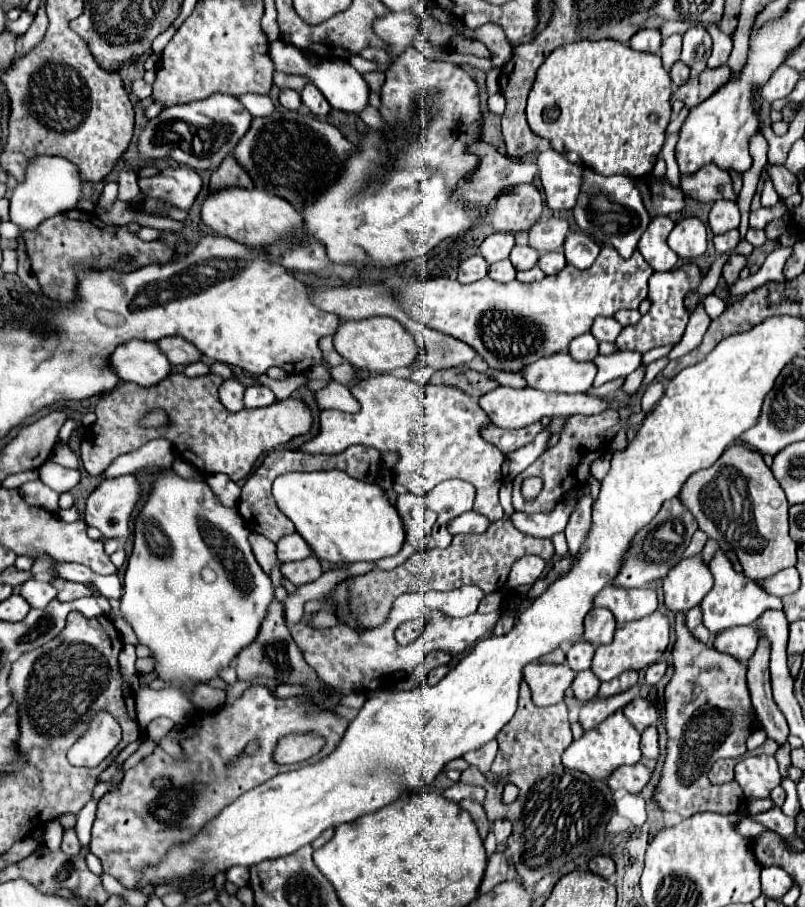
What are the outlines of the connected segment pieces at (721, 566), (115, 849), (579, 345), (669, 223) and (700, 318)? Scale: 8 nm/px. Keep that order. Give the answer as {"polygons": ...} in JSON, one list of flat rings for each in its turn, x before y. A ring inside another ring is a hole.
{"polygons":[[[723,551,715,553,715,557,709,563,709,569,715,579,715,585,701,601,701,611,703,611,703,625,709,629,711,637,715,637,717,633,721,633,723,629,729,629,729,627,755,623,755,619,765,609,783,610,781,598,769,595,763,589,759,589,747,575,743,575,743,571,741,573,735,571,733,563,727,559,727,555]],[[267,687,247,689,233,705,225,705,221,711,215,711,211,719,193,721,197,735,181,741,181,747,187,753,185,761,177,761,165,755,161,747,155,747,151,755,125,773,119,791,103,795,97,805,97,819,89,845,91,853,101,859,105,873,113,875,125,889,133,889,141,881,143,869,157,865,171,847,195,839,213,817,235,801,235,797,241,797,247,789,255,789,255,785,261,785,283,771,291,771,327,757,327,753,331,753,341,741,347,723,347,719,331,711,307,715,307,709,299,703,299,699,277,699],[293,733,321,735,325,739,321,753,305,763,275,763,273,751,279,739],[253,739,259,739,261,749,251,757,245,757,243,747],[235,757,235,767,227,767],[159,775,167,775,171,779,171,785,161,791,151,787,151,781]],[[585,333,585,335,575,337,575,341,571,341,569,355,575,361,591,361,597,355,597,347,599,343,595,341,595,337,591,333]],[[653,217,647,231,639,239,639,253,655,271,669,271,679,261,679,257,667,245,667,235,673,227,675,223,671,217]],[[699,303,699,305,695,307,695,311,691,313,691,317,689,317,689,323,687,323,687,329,685,329,683,339,671,349,671,353,669,353,667,357,669,357,669,359,677,359,677,357,693,351,693,349,701,343,707,327,709,327,709,323,711,323,711,319,709,319,709,315,705,313,703,305]]]}

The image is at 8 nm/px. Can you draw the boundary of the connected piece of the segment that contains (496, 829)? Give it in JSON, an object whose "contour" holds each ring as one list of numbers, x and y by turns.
{"contour":[[501,819,501,821,495,821,495,823,493,823,493,833,495,833,495,839,497,839,497,843,499,843,499,845,507,841,507,837,511,835,511,831,513,831,511,821]]}

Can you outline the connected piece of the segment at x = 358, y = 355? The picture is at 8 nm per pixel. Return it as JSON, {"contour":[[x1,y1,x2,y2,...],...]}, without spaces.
{"contour":[[371,317,361,321,345,321,333,337,337,353,359,371,369,373,391,373,399,367,409,367,419,355,419,347,409,335,409,331,389,317]]}

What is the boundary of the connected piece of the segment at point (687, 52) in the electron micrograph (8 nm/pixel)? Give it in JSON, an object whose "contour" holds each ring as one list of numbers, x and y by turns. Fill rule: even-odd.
{"contour":[[691,25,683,35,683,53,681,61,693,71,701,73,707,67,711,55,711,35,703,25]]}

